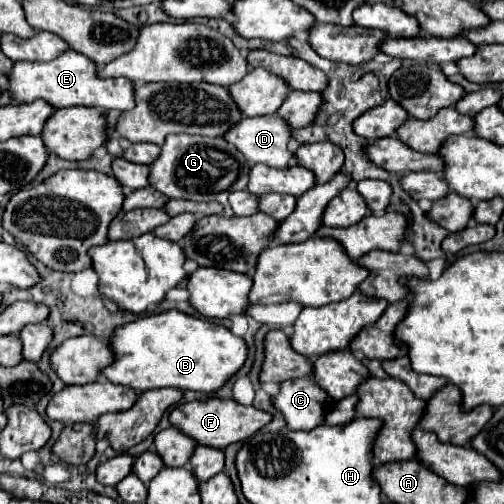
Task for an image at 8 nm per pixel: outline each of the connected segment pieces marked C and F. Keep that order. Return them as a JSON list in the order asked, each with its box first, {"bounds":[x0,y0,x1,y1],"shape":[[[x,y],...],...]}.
[{"bounds":[272,378,326,434],"shape":[[[312,378],[280,382],[280,390],[272,398],[272,404],[278,412],[282,412],[286,421],[281,434],[289,430],[308,430],[318,426],[324,420],[326,402],[326,392],[320,390]]]},{"bounds":[168,396,272,448],"shape":[[[214,396],[214,398],[194,400],[194,402],[186,402],[186,404],[176,406],[170,412],[168,420],[174,428],[178,428],[182,434],[190,436],[198,444],[212,446],[212,448],[226,448],[232,442],[242,442],[242,440],[250,438],[264,424],[268,424],[272,420],[272,416],[262,410],[256,410],[254,406],[242,406],[236,400]]]}]

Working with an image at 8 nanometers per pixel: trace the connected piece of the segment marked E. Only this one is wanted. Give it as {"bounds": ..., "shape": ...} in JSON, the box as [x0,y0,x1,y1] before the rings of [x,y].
{"bounds":[6,50,134,110],"shape":[[[68,50],[62,52],[56,60],[50,62],[24,62],[18,60],[12,64],[12,70],[6,74],[8,78],[8,96],[16,104],[30,104],[34,100],[44,100],[52,104],[52,108],[66,106],[100,106],[104,110],[128,110],[134,104],[132,84],[128,78],[108,78],[102,80],[96,76],[96,64],[86,56]]]}

